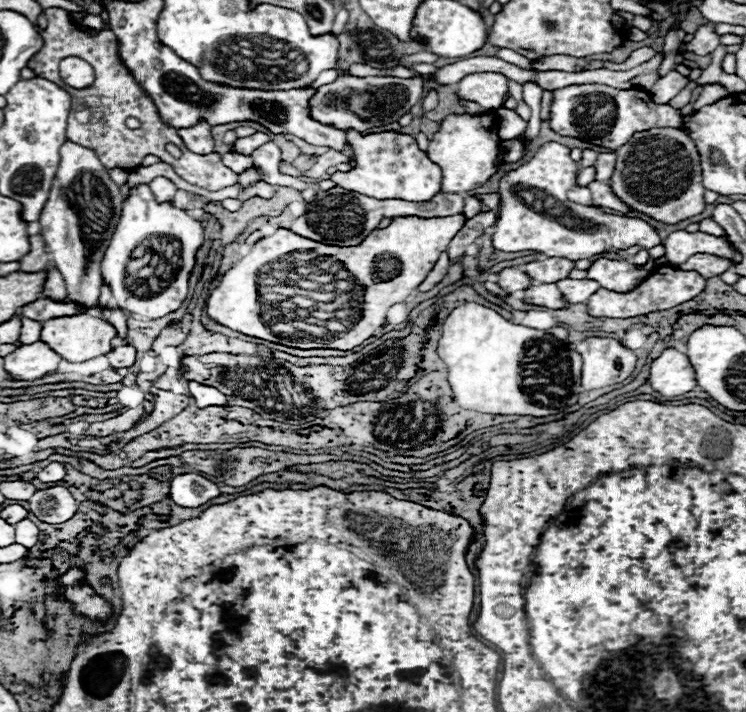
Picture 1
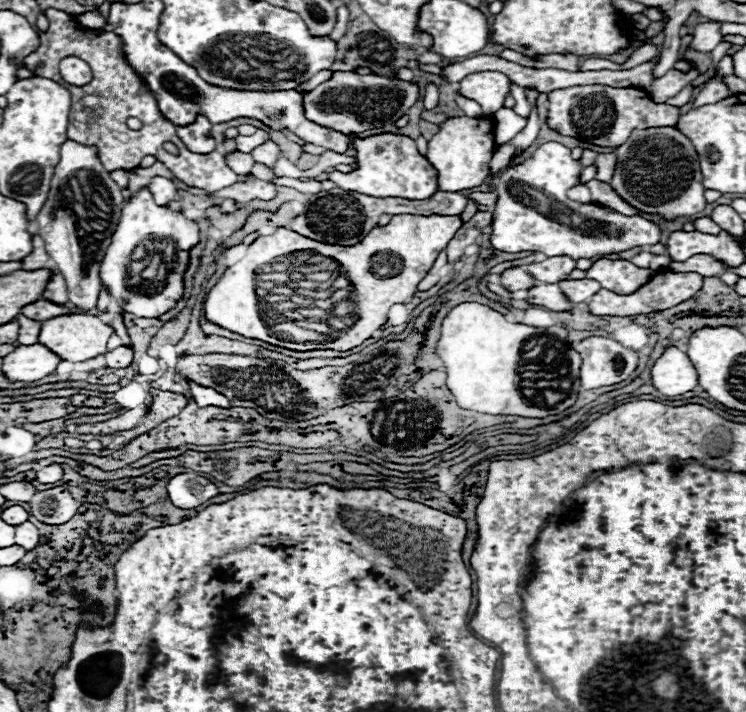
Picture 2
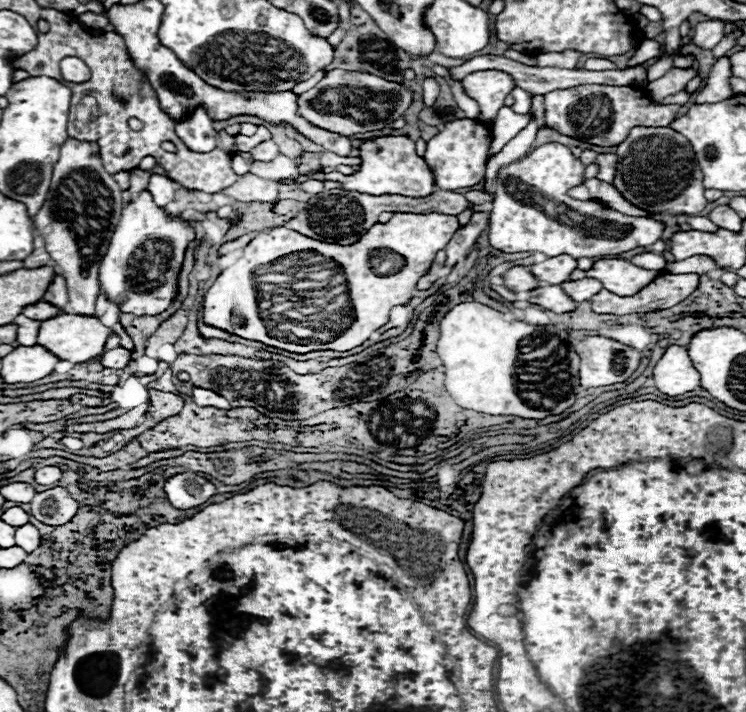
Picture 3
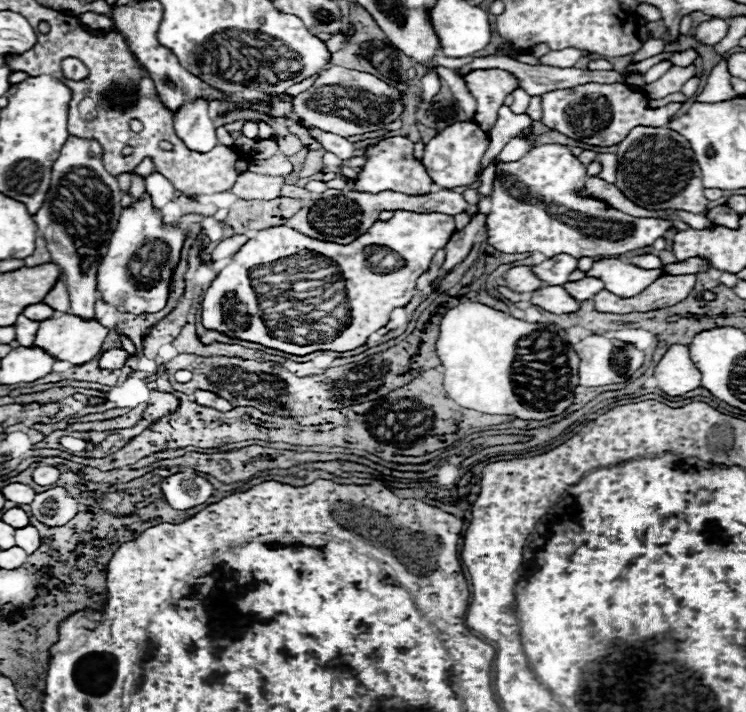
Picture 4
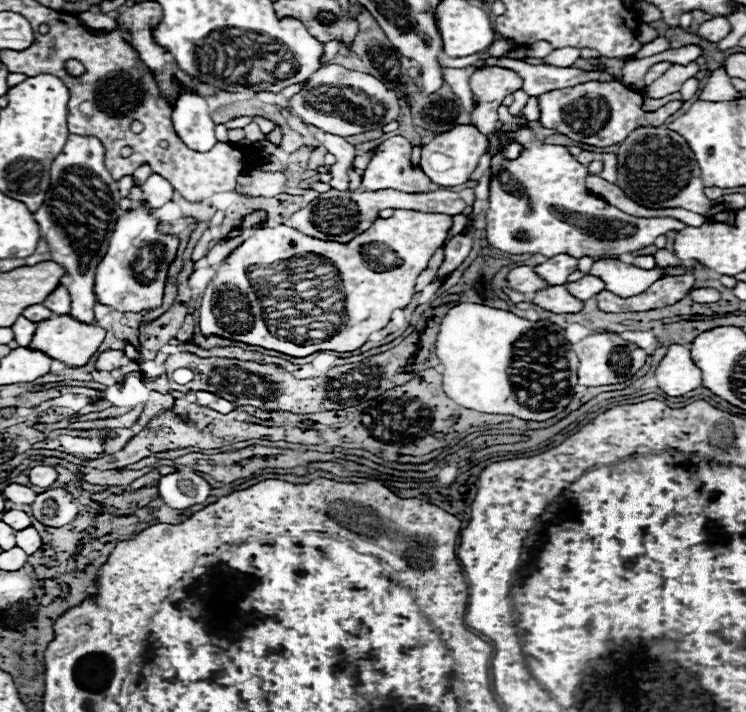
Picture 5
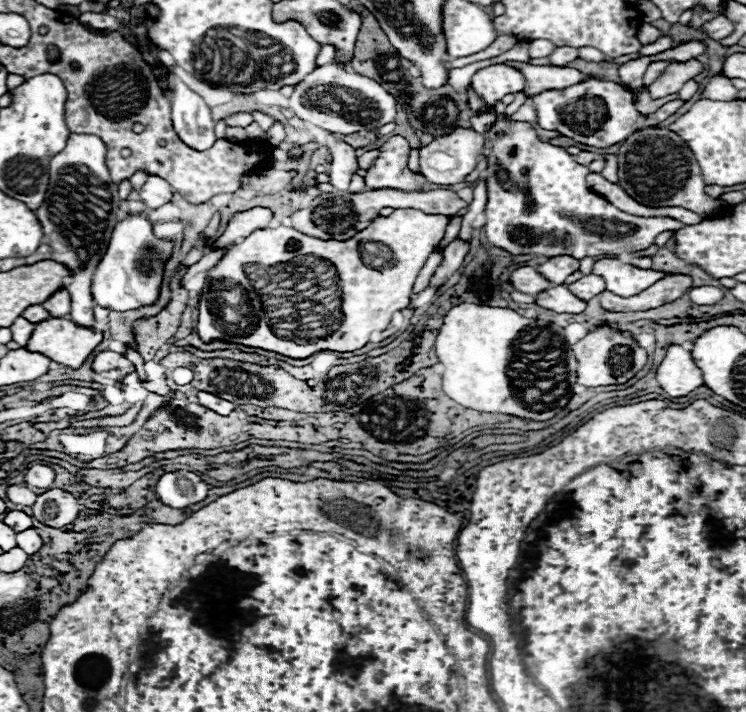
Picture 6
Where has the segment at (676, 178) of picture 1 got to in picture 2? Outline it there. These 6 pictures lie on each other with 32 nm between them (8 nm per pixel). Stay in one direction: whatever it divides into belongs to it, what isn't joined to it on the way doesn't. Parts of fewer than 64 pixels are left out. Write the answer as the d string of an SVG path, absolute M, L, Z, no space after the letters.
M670 126L634 130L630 138L616 148L616 156L618 162L610 184L634 208L668 220L694 216L704 210L706 198L698 156L692 142L678 130Z

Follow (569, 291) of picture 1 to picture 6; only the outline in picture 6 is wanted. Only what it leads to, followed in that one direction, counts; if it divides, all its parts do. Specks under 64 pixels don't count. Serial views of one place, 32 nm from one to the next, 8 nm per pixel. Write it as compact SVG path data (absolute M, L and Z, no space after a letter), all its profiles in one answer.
M588 274L588 276L582 276L578 282L570 284L568 290L576 296L580 296L582 300L590 300L594 296L598 296L600 292L606 290L606 284L604 284L604 278L602 276L596 276L596 274Z

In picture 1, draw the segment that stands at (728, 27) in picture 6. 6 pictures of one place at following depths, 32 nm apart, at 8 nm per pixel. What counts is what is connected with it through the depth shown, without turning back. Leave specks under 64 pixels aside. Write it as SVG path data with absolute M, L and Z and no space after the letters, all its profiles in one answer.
M708 22L708 24L704 24L704 26L700 26L700 28L696 30L694 40L688 42L688 44L684 46L684 50L704 56L704 54L710 54L718 44L720 44L720 34L716 34L714 24Z

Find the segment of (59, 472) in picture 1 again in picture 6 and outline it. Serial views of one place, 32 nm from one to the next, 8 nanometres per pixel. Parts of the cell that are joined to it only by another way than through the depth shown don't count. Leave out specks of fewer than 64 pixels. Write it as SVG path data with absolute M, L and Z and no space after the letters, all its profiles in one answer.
M34 464L24 474L24 486L28 486L28 488L50 488L54 478L56 478L56 474L50 466Z

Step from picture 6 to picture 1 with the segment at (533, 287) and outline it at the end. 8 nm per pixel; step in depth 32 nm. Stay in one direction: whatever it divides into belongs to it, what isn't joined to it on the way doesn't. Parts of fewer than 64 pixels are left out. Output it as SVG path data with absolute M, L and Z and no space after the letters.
M506 268L506 270L502 270L502 272L498 274L498 284L500 284L508 294L512 294L512 292L516 292L516 290L526 290L526 288L530 288L530 286L534 284L534 280L532 280L526 272L522 272L522 270L518 270L518 268Z

